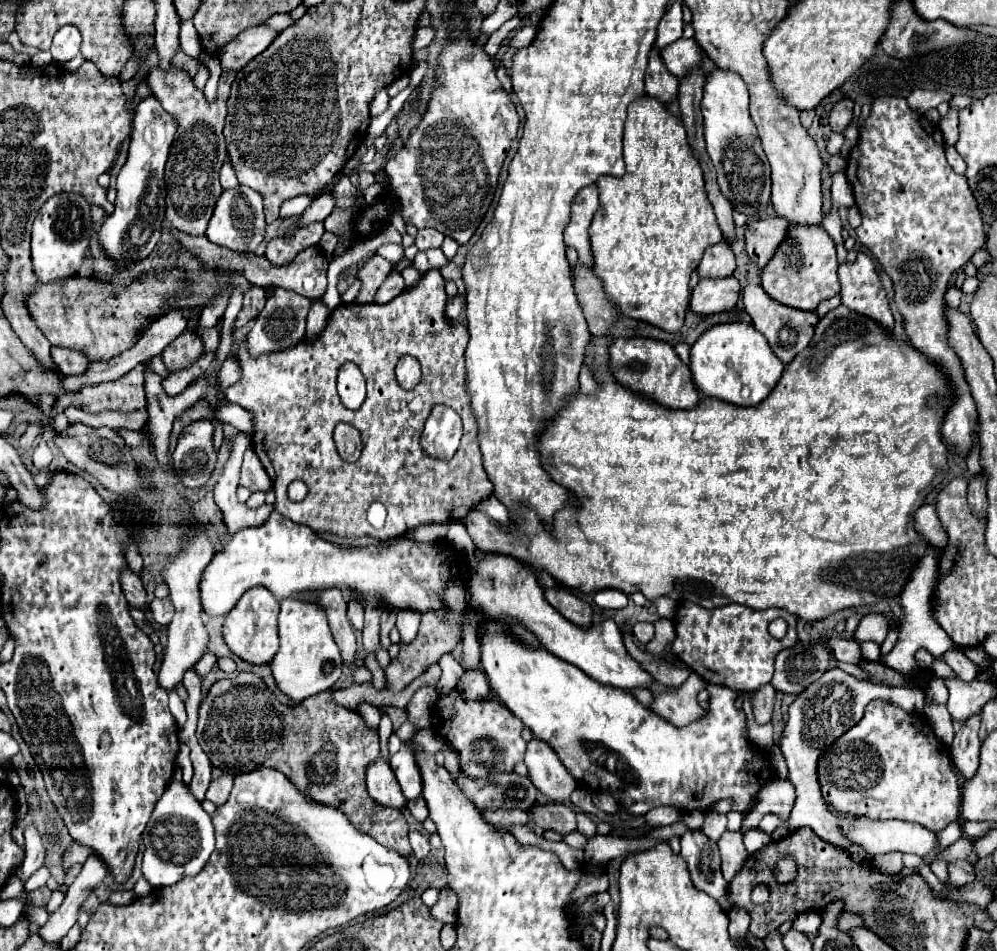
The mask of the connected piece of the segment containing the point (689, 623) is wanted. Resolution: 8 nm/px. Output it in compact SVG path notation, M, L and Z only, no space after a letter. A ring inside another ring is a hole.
M685 600L679 602L677 614L673 618L677 636L671 644L671 652L709 684L727 686L739 692L755 692L759 686L771 682L775 656L781 650L795 646L795 622L797 618L781 608L751 610L741 604L727 604L707 610ZM775 618L783 618L787 622L787 634L783 640L775 640L767 632L769 622Z

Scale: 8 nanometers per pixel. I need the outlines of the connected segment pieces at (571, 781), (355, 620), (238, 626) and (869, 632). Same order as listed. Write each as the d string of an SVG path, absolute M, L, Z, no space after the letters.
M533 738L527 744L525 764L527 764L533 786L555 802L569 800L571 792L577 788L575 778L551 752L551 746L539 742L537 738Z
M357 600L349 602L347 616L349 616L349 620L351 620L351 624L353 624L355 630L361 630L363 628L363 606Z
M251 588L247 590L233 610L225 616L223 622L223 640L229 646L229 650L249 664L267 664L275 656L279 648L279 636L277 636L277 614L279 614L279 602L267 588Z
M869 614L861 620L857 632L855 632L855 640L857 642L865 642L865 640L871 640L875 644L883 644L885 636L887 636L887 630L889 630L889 622L885 616L879 616L879 614Z

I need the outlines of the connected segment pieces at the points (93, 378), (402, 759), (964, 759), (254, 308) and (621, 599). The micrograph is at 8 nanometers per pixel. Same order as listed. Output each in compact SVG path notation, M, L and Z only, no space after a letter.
M187 308L187 314L175 314L175 310L171 310L171 312L167 312L165 316L157 318L157 320L151 322L151 326L145 330L145 334L141 336L141 340L139 340L133 348L129 348L129 350L117 354L117 356L113 358L113 362L107 362L107 364L105 364L105 370L87 366L87 372L85 372L85 374L79 374L79 376L65 376L65 378L63 378L63 388L65 388L67 392L79 392L83 386L99 384L99 382L105 382L105 380L117 380L119 376L123 376L123 374L127 374L129 370L133 370L137 364L143 364L147 358L153 358L153 356L161 354L161 352L185 330L187 318L189 318L191 310L193 310L193 308Z
M407 744L401 746L401 750L389 758L391 768L399 780L401 792L407 800L419 798L421 796L421 778L419 778L419 770L415 766L415 758L411 756L411 748L407 748Z
M979 714L967 718L959 732L955 732L955 740L951 744L951 760L965 778L971 778L979 766L979 746L981 746L981 740L977 738L979 718L981 718Z
M251 288L245 298L243 298L243 308L241 312L237 314L237 320L233 324L233 332L243 328L251 318L255 318L265 306L265 294L263 294L263 288Z
M615 589L601 590L596 593L593 600L600 609L604 610L625 608L627 602L629 602L627 594L623 594L623 592Z

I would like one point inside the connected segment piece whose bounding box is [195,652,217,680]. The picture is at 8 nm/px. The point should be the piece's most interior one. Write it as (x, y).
(208, 661)

